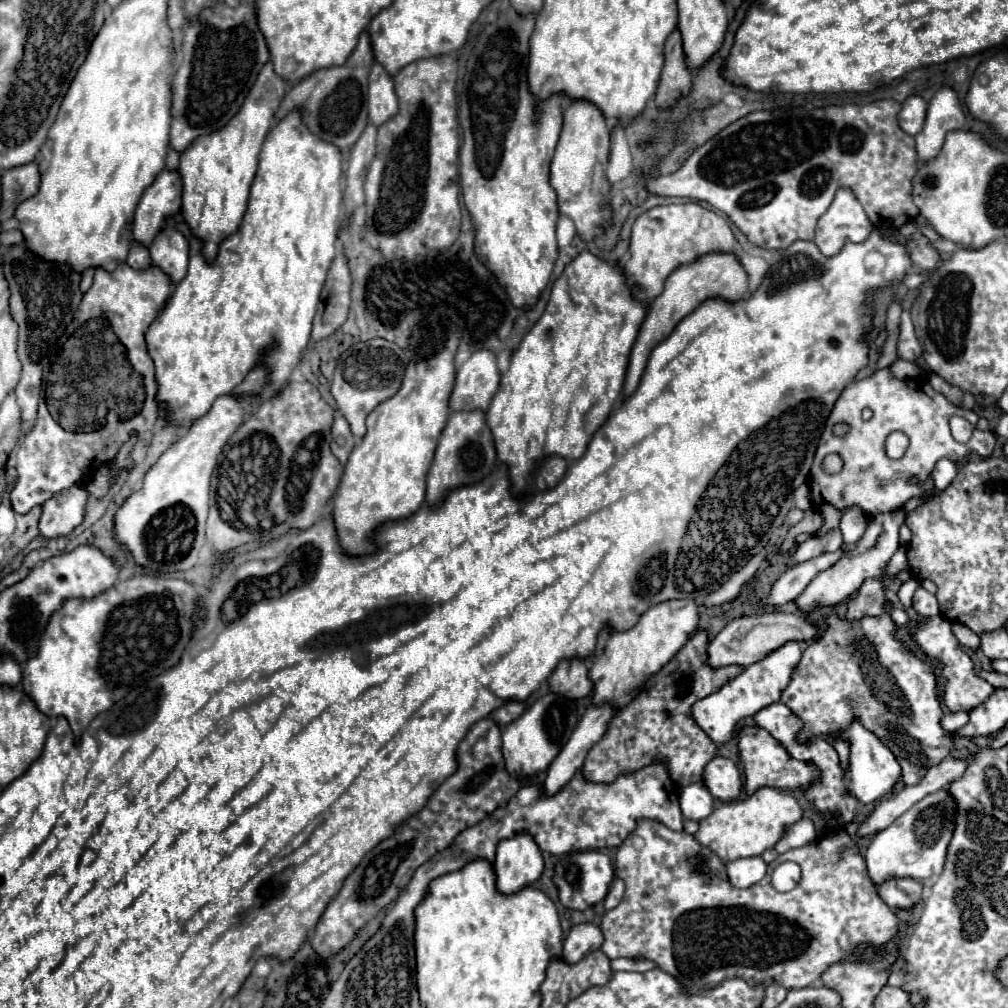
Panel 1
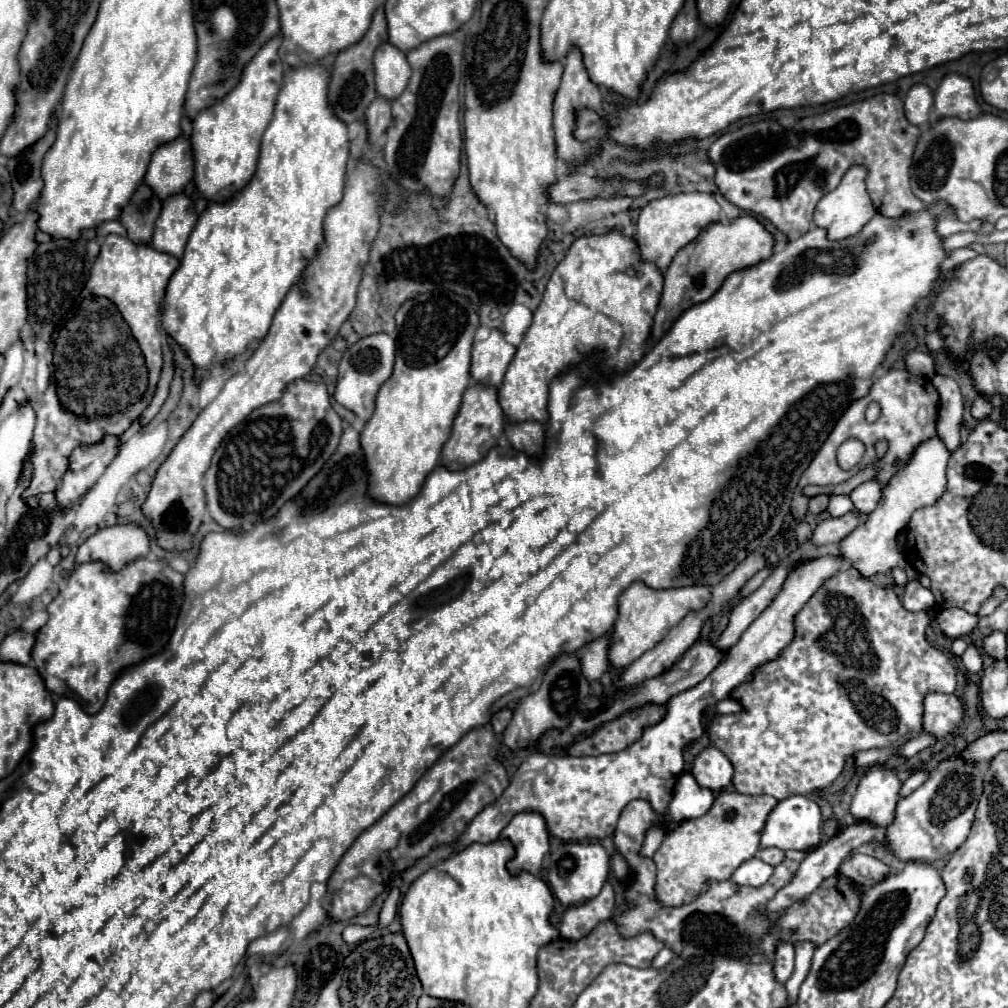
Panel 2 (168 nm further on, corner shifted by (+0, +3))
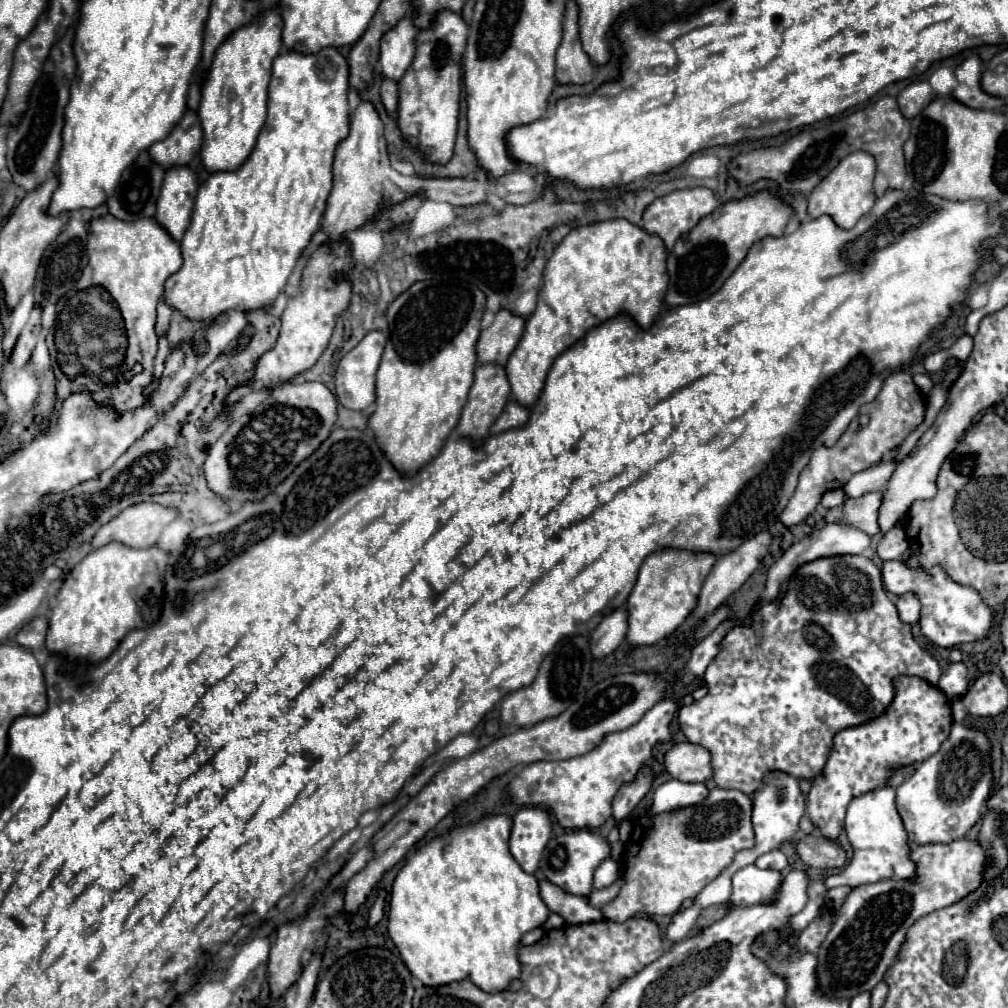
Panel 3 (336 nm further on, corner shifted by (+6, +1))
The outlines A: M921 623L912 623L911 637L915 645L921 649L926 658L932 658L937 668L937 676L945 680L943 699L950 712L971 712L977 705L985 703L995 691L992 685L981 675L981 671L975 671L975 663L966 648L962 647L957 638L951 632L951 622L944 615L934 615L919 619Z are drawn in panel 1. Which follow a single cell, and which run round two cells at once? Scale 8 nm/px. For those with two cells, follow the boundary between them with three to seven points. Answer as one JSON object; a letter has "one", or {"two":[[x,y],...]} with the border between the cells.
{"A":"one"}

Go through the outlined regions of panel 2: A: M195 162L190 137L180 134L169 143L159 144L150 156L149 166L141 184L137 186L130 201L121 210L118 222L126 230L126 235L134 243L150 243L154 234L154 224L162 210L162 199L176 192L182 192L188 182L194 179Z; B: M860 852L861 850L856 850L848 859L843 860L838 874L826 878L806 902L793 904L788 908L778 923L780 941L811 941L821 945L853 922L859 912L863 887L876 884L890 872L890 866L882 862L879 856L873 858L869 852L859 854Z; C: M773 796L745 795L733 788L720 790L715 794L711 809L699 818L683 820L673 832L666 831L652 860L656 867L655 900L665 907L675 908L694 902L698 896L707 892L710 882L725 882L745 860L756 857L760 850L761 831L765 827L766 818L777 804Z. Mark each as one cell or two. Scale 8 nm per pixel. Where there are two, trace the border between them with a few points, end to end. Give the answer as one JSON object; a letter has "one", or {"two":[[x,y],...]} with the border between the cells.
{"A":{"two":[[144,178],[144,181],[162,198]]},"B":{"two":[[838,873],[842,873],[862,887]]},"C":"one"}

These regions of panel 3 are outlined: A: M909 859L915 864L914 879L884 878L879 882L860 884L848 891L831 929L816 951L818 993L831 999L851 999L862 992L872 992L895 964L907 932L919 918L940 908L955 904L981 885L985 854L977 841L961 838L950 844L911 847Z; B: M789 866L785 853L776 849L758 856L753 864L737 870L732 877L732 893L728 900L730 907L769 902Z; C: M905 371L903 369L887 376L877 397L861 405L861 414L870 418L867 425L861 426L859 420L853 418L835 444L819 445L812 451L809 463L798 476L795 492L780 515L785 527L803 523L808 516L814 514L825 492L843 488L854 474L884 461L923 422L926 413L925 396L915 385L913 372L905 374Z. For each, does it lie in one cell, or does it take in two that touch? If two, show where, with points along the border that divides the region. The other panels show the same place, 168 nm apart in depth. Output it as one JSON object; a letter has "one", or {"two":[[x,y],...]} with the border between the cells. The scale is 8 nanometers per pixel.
{"A":"one","B":{"two":[[753,863],[758,867],[770,868],[782,873]]},"C":"one"}

